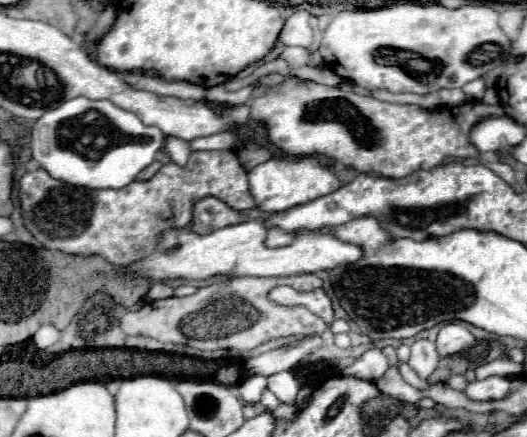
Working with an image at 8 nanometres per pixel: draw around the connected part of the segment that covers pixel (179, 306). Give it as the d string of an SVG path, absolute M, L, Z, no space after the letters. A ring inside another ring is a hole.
M316 275L294 277L234 277L198 289L190 297L168 297L146 303L140 311L128 311L120 319L126 335L144 335L166 343L188 343L196 349L254 349L264 341L280 337L306 337L326 329L324 321L304 307L280 307L268 299L268 289L290 285L298 291L314 291L322 287Z

